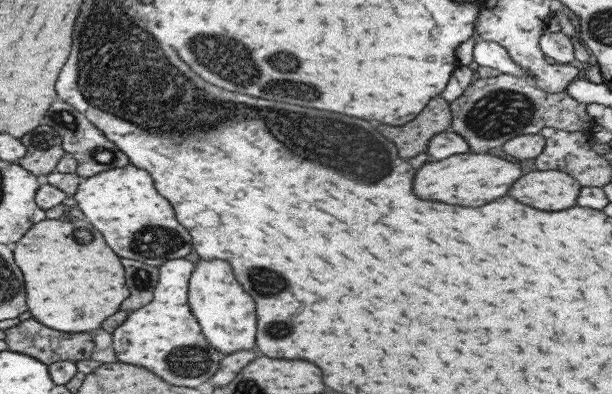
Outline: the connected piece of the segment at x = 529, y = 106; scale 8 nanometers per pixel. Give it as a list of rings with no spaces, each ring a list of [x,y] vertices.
[[[504,73],[476,79],[449,103],[448,110],[450,131],[462,136],[475,154],[484,154],[519,135],[538,134],[542,128],[589,132],[596,125],[594,118],[586,114],[586,105],[573,101],[566,92],[544,93],[526,79]]]

